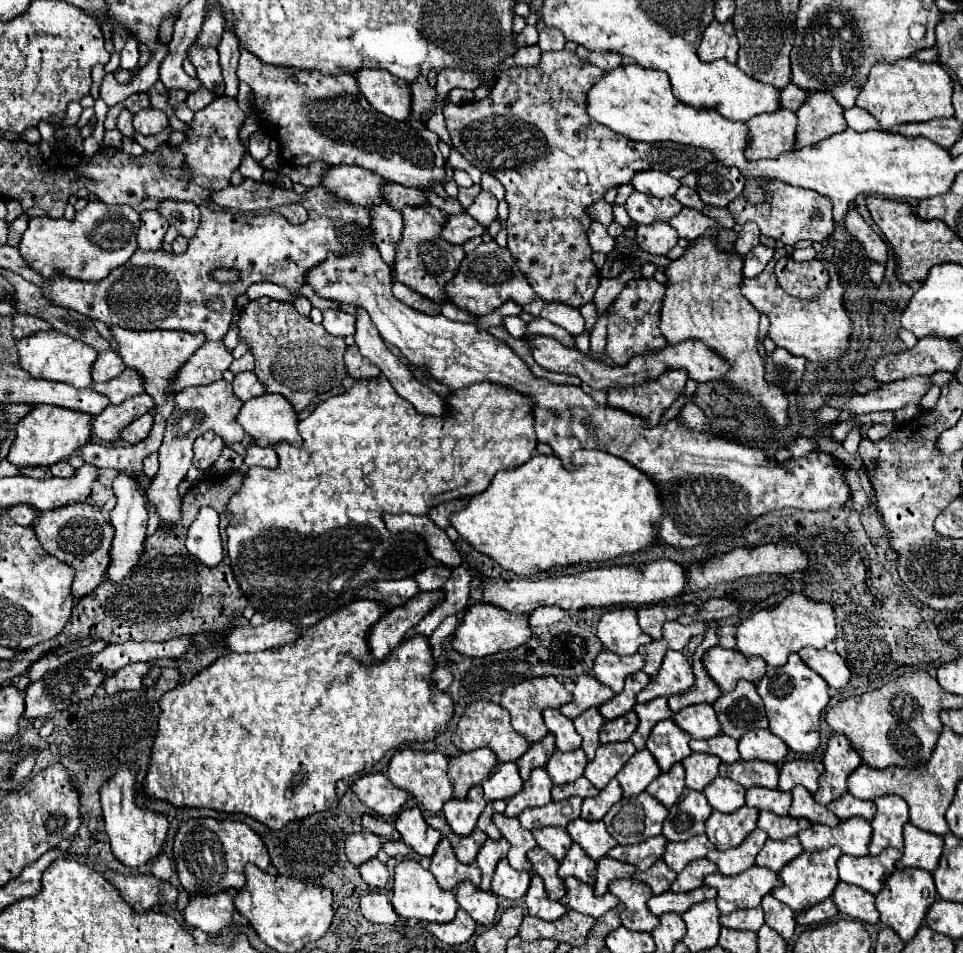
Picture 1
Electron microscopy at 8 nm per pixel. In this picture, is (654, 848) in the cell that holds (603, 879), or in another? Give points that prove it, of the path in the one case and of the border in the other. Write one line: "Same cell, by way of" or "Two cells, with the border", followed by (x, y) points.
Two cells, with the border (608, 856), (611, 856), (613, 859), (617, 859), (617, 861), (622, 861), (623, 863), (630, 863), (631, 865), (635, 865), (636, 870)

